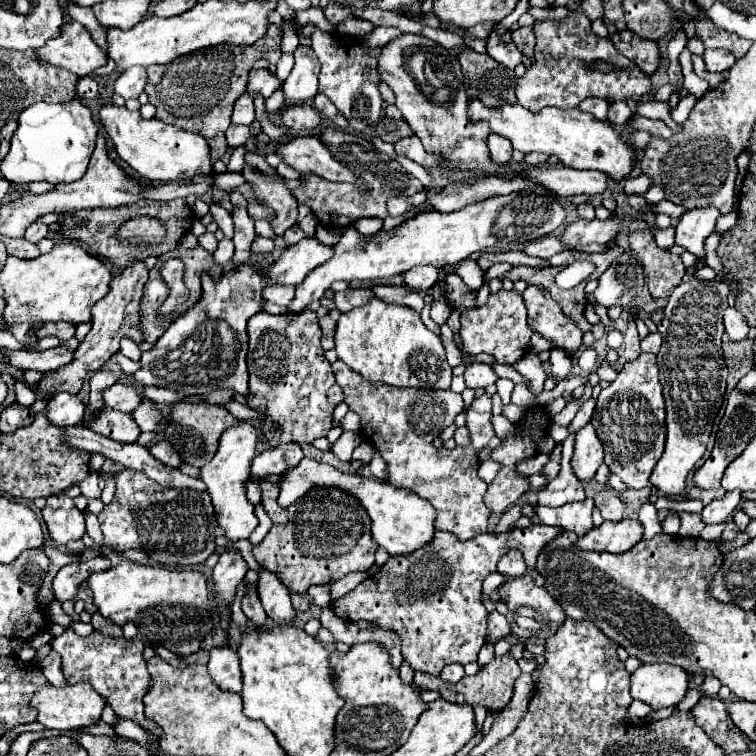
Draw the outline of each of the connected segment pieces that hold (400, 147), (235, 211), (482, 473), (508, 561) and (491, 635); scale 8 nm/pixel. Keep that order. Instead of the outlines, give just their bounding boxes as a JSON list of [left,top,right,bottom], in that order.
[[396,135,440,167],[232,207,254,265],[478,461,498,484],[496,551,526,577],[488,611,510,643]]

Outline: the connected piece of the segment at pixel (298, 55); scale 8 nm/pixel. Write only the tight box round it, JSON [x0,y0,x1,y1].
[284,45,320,105]

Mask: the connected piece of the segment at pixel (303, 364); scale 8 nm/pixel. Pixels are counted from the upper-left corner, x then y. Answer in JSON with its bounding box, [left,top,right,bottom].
[248,309,344,449]

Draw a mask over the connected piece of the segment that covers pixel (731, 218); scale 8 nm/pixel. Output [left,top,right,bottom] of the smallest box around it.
[716,213,736,233]

